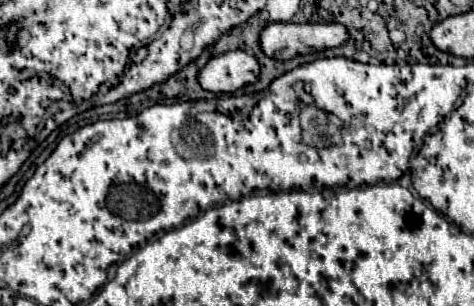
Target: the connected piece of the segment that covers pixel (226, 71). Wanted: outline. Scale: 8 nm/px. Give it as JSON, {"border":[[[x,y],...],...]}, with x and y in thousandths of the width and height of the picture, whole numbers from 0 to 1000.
{"border":[[[494,163],[447,190],[418,242],[422,281],[443,301],[498,301],[549,255],[549,203],[540,183]]]}

